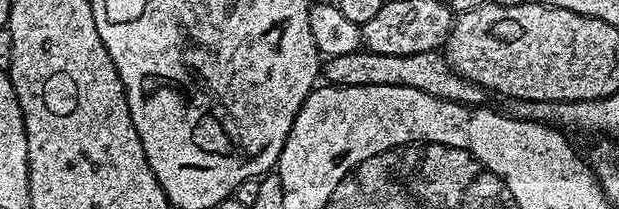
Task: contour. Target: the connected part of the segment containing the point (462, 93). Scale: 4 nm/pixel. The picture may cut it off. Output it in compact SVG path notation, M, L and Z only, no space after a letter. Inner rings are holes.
M369 51L336 55L325 62L324 77L329 84L344 87L416 87L416 91L424 91L445 101L454 101L458 105L482 107L487 104L488 98L487 90L461 77L438 51L416 55L380 55Z

